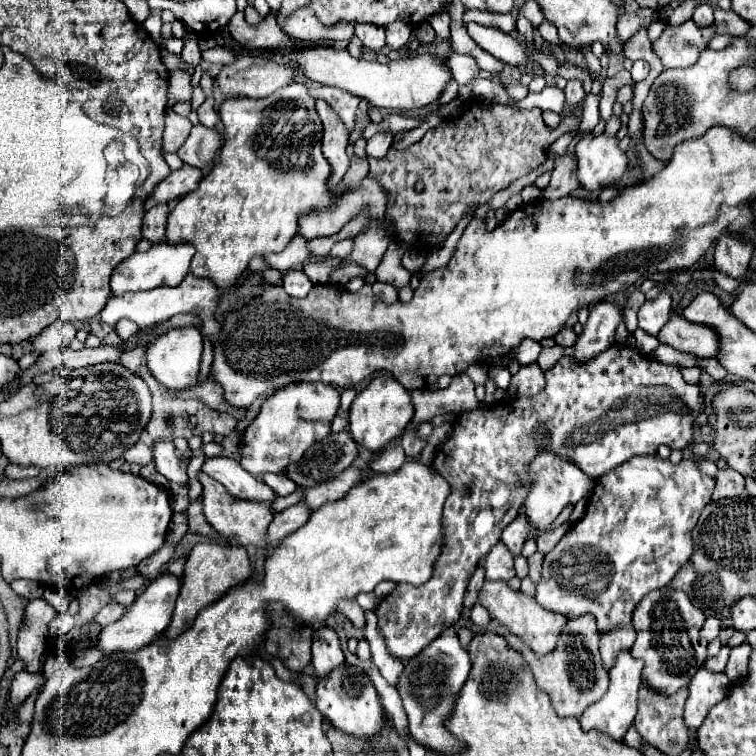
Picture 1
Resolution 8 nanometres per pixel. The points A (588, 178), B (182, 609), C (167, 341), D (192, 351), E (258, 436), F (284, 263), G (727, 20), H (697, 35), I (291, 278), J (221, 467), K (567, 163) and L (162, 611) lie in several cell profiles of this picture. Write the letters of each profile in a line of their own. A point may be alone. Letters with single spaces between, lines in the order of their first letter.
A
B
C D
E
F
G
H
I
J
K
L

